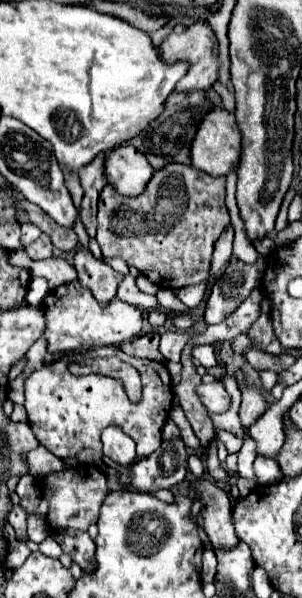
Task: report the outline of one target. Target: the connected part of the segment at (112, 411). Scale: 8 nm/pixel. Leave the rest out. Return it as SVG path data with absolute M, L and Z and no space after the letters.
M124 354L124 362L132 364L140 370L142 376L142 402L132 404L127 398L121 382L100 374L76 376L70 374L68 364L58 360L42 370L36 370L30 378L26 378L26 412L28 424L34 436L58 458L72 458L80 464L96 464L104 466L102 450L100 450L100 434L108 426L120 426L134 442L138 458L150 456L162 444L162 426L168 420L168 412L172 408L172 378L162 362L154 362L148 358L134 358Z

